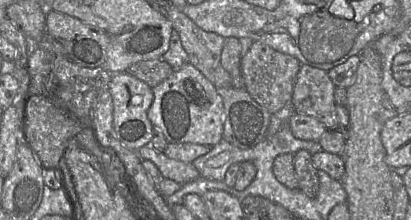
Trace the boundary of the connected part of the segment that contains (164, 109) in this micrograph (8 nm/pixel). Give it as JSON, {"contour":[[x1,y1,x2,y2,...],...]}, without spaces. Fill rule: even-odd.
{"contour":[[190,62,185,63,160,84,153,88,154,99,147,117,154,130,160,130,168,143,196,143,214,146,223,139,224,105,217,88]]}

